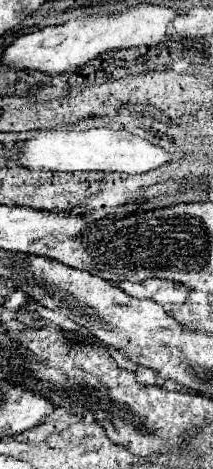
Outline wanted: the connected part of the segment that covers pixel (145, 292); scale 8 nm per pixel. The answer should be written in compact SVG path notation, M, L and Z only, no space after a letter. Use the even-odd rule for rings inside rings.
M150 278L144 282L116 282L116 286L120 286L128 296L150 298L158 304L184 304L190 294L190 290L182 284L160 278Z

